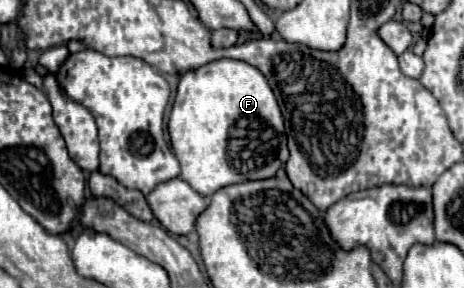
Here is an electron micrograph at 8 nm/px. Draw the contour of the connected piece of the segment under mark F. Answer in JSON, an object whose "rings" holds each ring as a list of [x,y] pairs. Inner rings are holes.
{"rings":[[[220,58],[182,74],[168,132],[180,162],[180,178],[202,196],[222,186],[270,178],[288,160],[284,118],[276,96],[264,74],[242,60]],[[198,104],[206,104],[200,118]]]}

